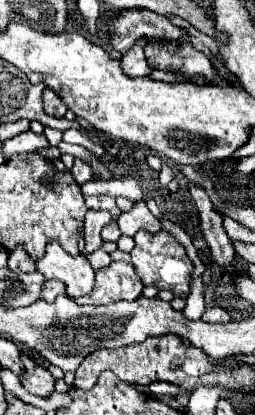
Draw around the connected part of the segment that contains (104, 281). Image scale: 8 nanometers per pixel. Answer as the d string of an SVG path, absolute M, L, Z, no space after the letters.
M113 261L111 265L97 271L95 287L87 297L77 299L79 303L89 305L107 305L119 299L133 301L141 295L143 283L135 267L127 261Z

